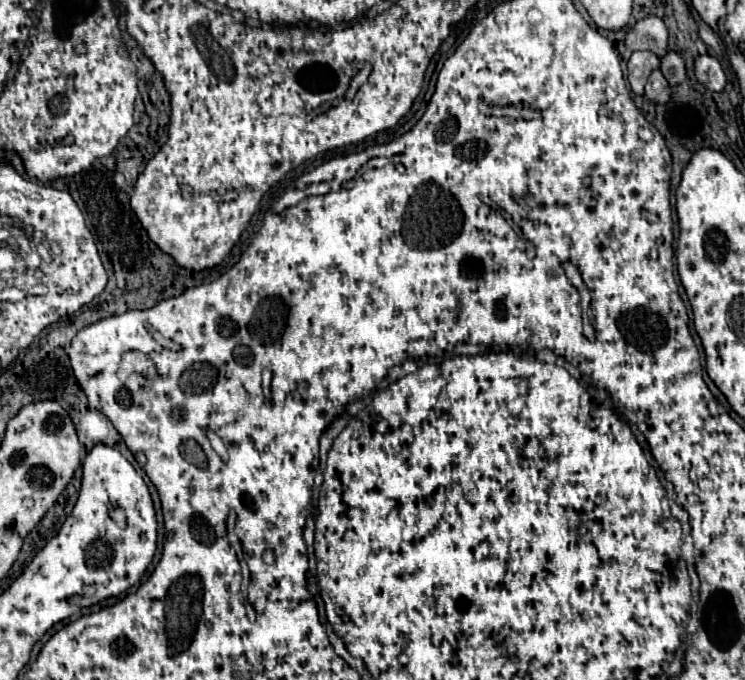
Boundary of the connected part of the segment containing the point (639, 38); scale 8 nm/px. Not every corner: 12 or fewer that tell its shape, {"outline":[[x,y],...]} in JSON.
{"outline":[[656,16],[638,20],[624,38],[628,50],[668,46],[668,30]]}

